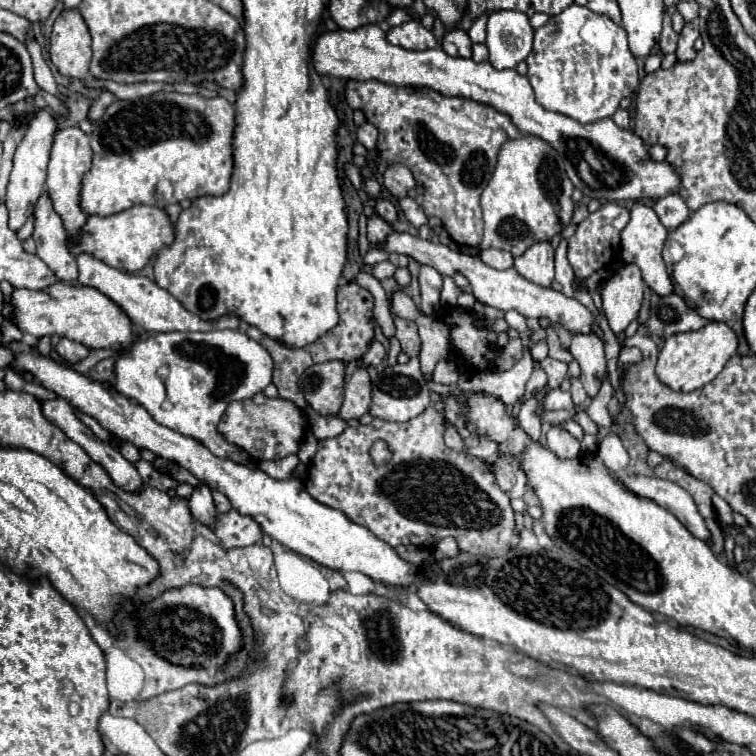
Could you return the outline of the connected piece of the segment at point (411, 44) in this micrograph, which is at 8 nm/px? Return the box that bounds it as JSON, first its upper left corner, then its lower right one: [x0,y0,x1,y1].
[387,20,437,50]

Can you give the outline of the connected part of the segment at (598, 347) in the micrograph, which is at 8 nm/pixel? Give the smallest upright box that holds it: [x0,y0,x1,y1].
[569,334,607,398]

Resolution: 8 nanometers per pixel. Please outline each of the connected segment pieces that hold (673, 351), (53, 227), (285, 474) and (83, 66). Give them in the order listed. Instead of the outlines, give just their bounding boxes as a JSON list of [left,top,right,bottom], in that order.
[[657,322,737,392],[33,192,77,284],[257,454,299,480],[51,10,91,78]]

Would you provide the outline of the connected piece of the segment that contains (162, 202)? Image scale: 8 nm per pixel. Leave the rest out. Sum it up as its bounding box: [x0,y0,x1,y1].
[81,92,235,216]

